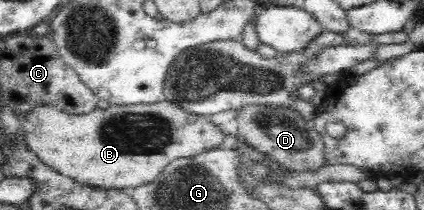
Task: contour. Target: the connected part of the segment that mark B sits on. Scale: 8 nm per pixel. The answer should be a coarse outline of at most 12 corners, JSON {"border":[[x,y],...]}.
{"border":[[165,101],[34,106],[25,147],[80,185],[133,189],[226,141]]}

